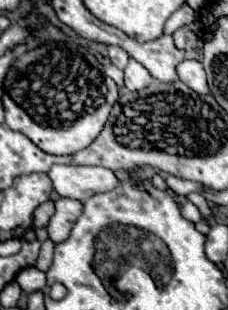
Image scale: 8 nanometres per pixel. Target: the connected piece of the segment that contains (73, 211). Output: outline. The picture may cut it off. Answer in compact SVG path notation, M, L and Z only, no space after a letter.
M60 198L54 202L54 216L48 222L48 236L52 242L64 242L72 230L72 224L82 214L82 204L72 198Z

